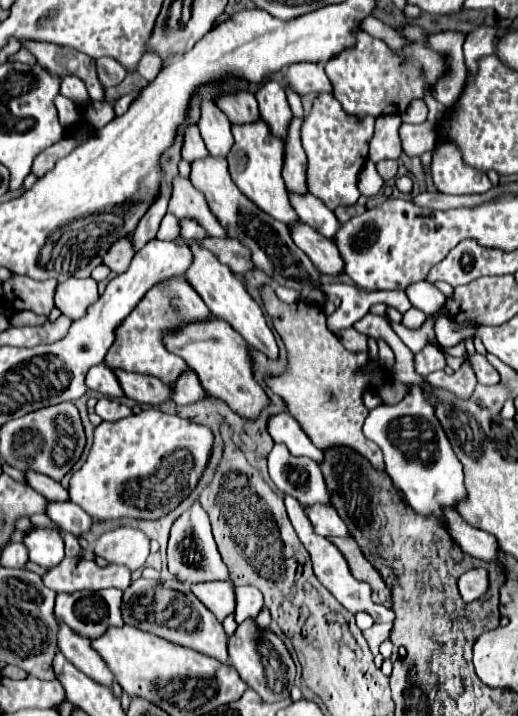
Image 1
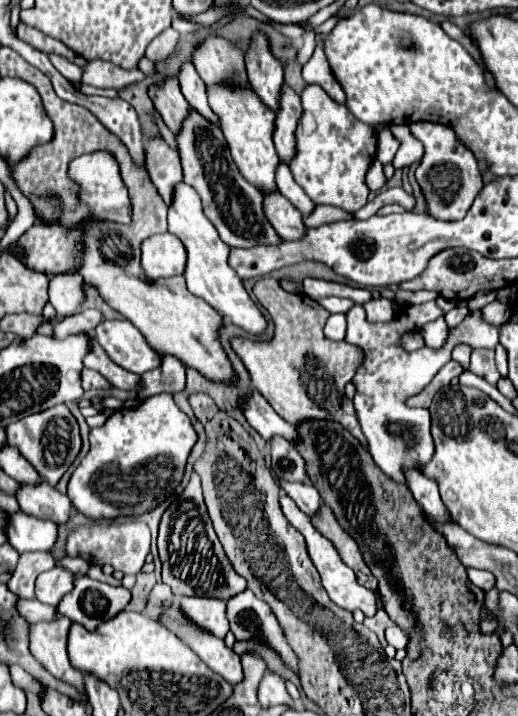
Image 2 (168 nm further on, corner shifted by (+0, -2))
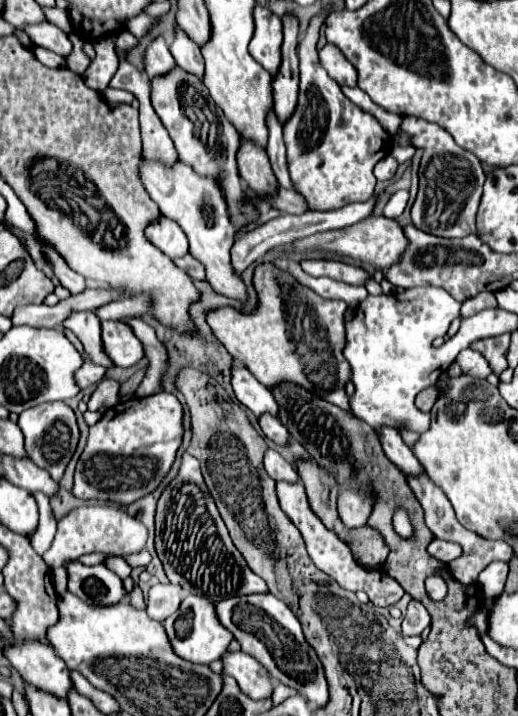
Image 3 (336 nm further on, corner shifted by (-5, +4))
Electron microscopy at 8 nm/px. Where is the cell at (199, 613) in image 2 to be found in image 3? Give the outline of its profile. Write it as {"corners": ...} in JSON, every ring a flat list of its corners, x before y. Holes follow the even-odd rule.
{"corners":[[186,596,180,604,180,610,174,616,170,616,164,622,164,626,166,626,168,638,174,646,174,650,182,658,186,658,190,662,198,662,198,664,210,664,210,662,218,660,226,652,226,648,232,640,230,630,226,630,226,626,222,626,222,622,218,620,214,602,210,602,208,598,202,598,202,596],[190,622,192,622,192,628,190,628]]}

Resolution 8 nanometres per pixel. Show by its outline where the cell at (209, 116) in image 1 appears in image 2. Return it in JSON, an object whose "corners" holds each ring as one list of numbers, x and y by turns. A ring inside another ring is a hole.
{"corners":[[183,62,179,70,179,82,181,82,181,92,185,94,187,102,191,108,195,108,199,114,203,114,207,120,217,122,217,114,209,108,207,104,207,92,205,92,205,82,197,76,197,70,191,62]]}

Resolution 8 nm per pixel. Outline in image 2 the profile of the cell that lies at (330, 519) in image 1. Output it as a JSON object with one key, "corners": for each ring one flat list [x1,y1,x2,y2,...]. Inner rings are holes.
{"corners":[[279,480,281,490,285,490,285,494,307,514,313,516,319,506,321,506,321,496,319,492,313,488,313,484,301,484,301,482,287,482,287,480]]}

